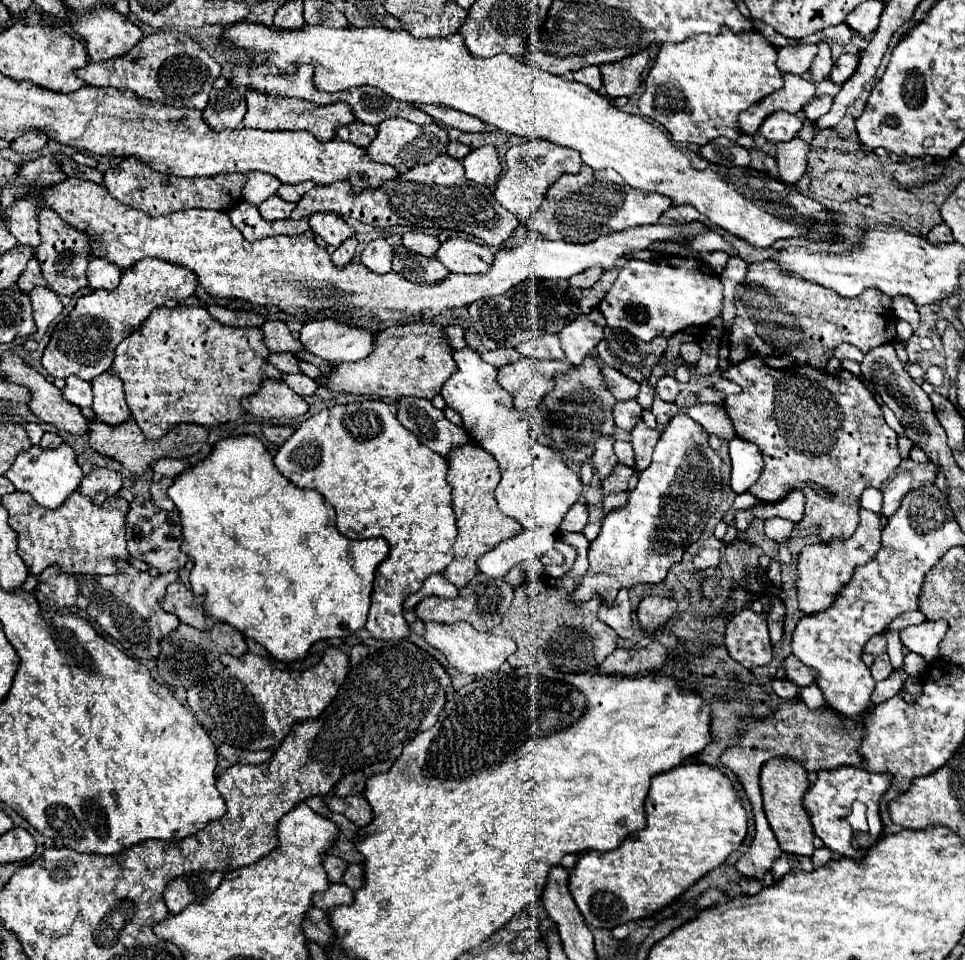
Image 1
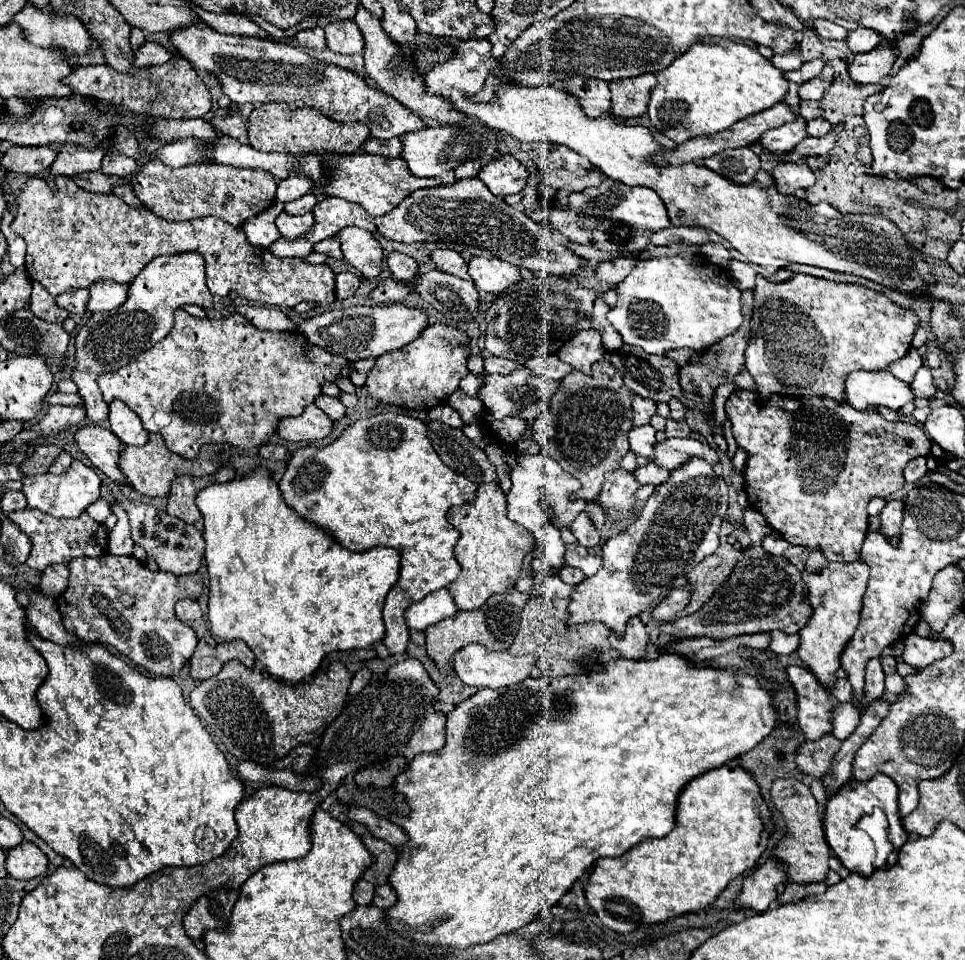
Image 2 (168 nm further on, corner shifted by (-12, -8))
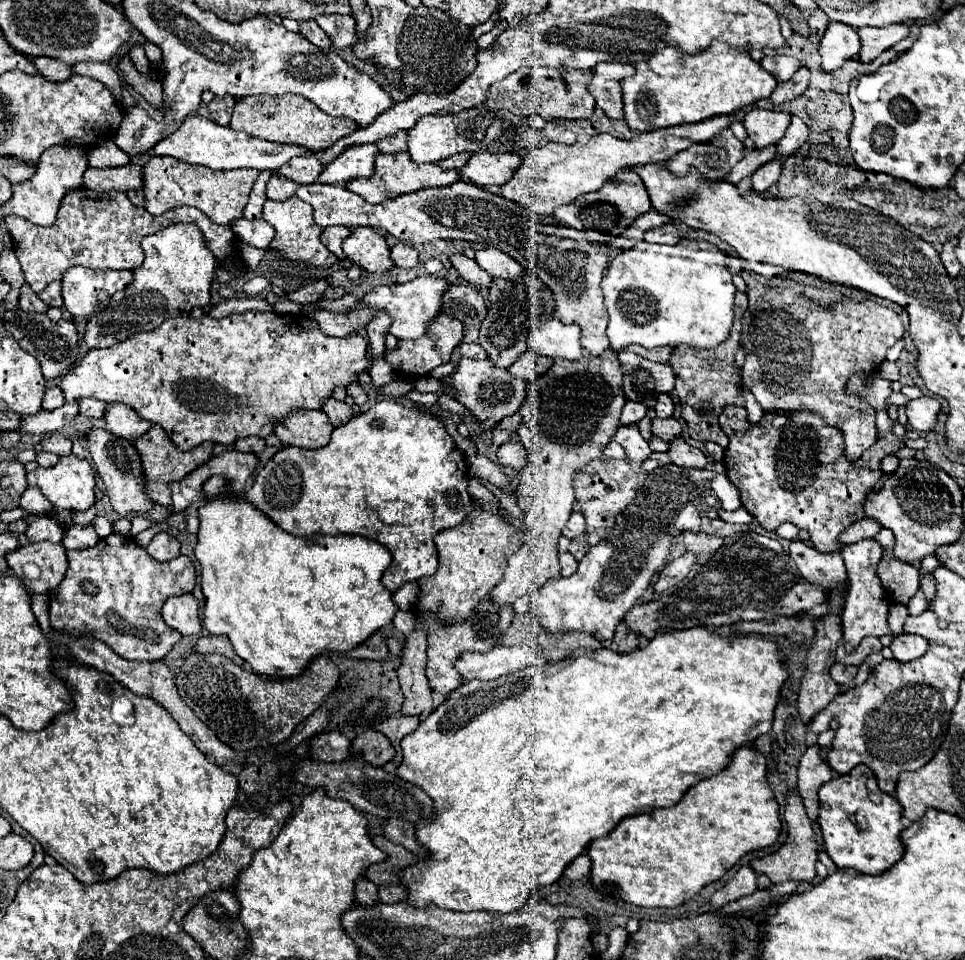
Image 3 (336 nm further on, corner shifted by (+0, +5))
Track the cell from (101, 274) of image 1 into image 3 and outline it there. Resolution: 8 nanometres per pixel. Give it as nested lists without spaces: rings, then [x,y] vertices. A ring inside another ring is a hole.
[[[71,268],[63,276],[65,308],[73,316],[89,318],[97,308],[109,304],[109,296],[113,296],[113,292],[123,290],[131,280],[131,270]]]

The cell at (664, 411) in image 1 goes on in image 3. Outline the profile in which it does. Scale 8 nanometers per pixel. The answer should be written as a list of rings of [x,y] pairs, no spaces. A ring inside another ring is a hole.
[[[653,418],[653,428],[651,432],[655,436],[659,436],[661,440],[669,442],[673,436],[679,436],[681,434],[681,424],[677,422],[677,418]]]

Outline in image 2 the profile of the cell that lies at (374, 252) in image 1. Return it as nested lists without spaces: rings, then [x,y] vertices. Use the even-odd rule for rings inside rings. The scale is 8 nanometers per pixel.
[[[391,253],[387,257],[387,265],[393,273],[395,279],[399,281],[409,281],[417,275],[417,261],[409,255],[403,255],[403,253]]]

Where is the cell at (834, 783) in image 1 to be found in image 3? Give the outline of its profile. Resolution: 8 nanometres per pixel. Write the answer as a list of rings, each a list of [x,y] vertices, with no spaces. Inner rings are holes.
[[[857,766],[849,774],[837,776],[819,788],[819,826],[825,850],[839,868],[849,866],[863,874],[881,874],[903,854],[899,842],[899,832],[903,830],[901,806],[897,806],[895,798],[879,790],[877,780],[867,766]],[[851,814],[857,814],[859,826],[867,828],[867,832],[859,832]]]

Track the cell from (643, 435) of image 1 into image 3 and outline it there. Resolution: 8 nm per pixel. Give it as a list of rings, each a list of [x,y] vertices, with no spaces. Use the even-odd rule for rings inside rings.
[[[677,436],[669,442],[669,452],[667,454],[669,454],[671,462],[675,462],[677,466],[703,468],[707,464],[707,456],[699,448],[687,444],[681,436]]]

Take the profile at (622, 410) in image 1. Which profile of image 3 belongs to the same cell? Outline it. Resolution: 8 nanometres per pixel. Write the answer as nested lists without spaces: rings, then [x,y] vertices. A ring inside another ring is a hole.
[[[637,424],[619,426],[619,430],[615,432],[613,440],[619,442],[619,444],[625,448],[627,458],[631,458],[631,460],[643,462],[643,460],[647,460],[649,454],[651,454],[651,448],[649,448],[649,444],[643,440],[643,436],[641,436]]]

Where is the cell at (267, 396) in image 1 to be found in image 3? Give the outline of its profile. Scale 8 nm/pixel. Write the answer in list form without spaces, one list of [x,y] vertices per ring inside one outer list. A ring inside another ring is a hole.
[[[293,410],[275,424],[275,434],[283,444],[321,448],[329,442],[333,426],[323,410]]]

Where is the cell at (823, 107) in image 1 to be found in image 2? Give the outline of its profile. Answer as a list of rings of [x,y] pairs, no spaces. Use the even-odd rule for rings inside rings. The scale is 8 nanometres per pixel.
[[[811,119],[811,121],[807,121],[807,133],[809,133],[809,137],[823,137],[823,135],[827,135],[831,131],[831,125],[825,121],[825,119]]]

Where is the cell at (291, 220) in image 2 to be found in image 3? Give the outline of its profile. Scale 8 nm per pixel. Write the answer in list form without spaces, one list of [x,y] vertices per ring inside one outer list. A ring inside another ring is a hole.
[[[297,196],[285,200],[285,202],[273,202],[267,200],[263,206],[263,220],[269,222],[275,228],[275,238],[271,240],[271,248],[277,252],[283,252],[283,256],[291,262],[299,262],[299,264],[311,264],[311,266],[333,266],[339,258],[333,256],[321,242],[319,242],[319,234],[321,228],[313,222],[313,208],[299,200]]]

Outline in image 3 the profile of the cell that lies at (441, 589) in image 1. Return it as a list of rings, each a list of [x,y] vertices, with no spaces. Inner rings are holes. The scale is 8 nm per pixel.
[[[211,476],[205,482],[205,496],[207,502],[199,508],[201,526],[195,544],[205,596],[203,626],[209,634],[227,634],[237,656],[249,662],[253,672],[279,678],[299,676],[321,650],[349,652],[375,630],[391,624],[397,608],[415,610],[421,596],[417,582],[401,586],[393,594],[393,600],[391,592],[381,584],[381,576],[391,564],[391,552],[383,544],[359,534],[323,538],[293,536],[249,500],[227,496],[225,476]]]

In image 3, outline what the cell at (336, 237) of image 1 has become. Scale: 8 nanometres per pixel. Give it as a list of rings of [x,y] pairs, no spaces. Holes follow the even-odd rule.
[[[355,226],[351,234],[343,240],[345,258],[365,272],[385,272],[393,266],[389,248],[383,234],[377,234],[369,226]]]

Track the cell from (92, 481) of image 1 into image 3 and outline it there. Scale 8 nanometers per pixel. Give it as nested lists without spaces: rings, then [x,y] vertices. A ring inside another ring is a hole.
[[[91,506],[91,508],[85,510],[85,512],[71,512],[71,520],[73,520],[73,524],[83,524],[83,526],[87,526],[87,524],[93,522],[95,514],[97,514],[97,508]]]

